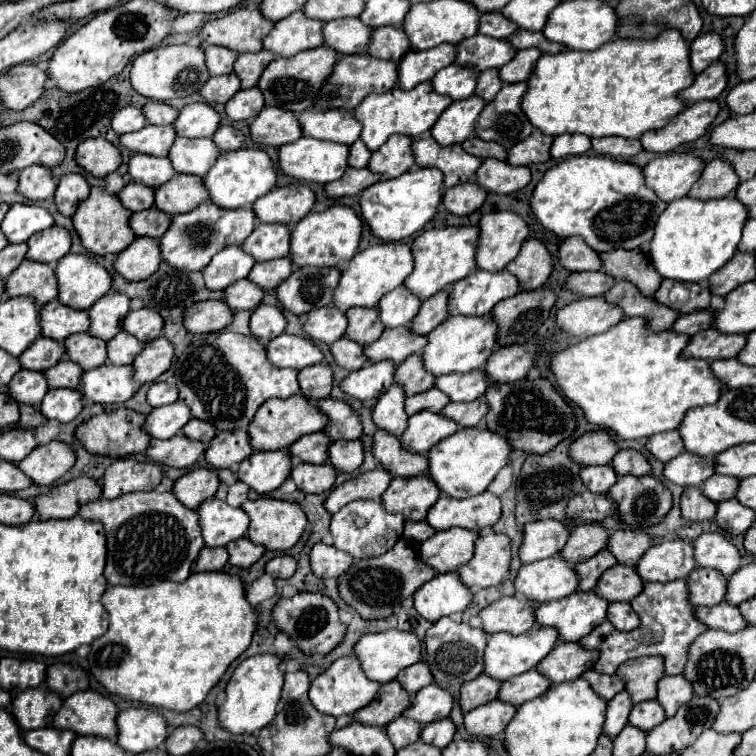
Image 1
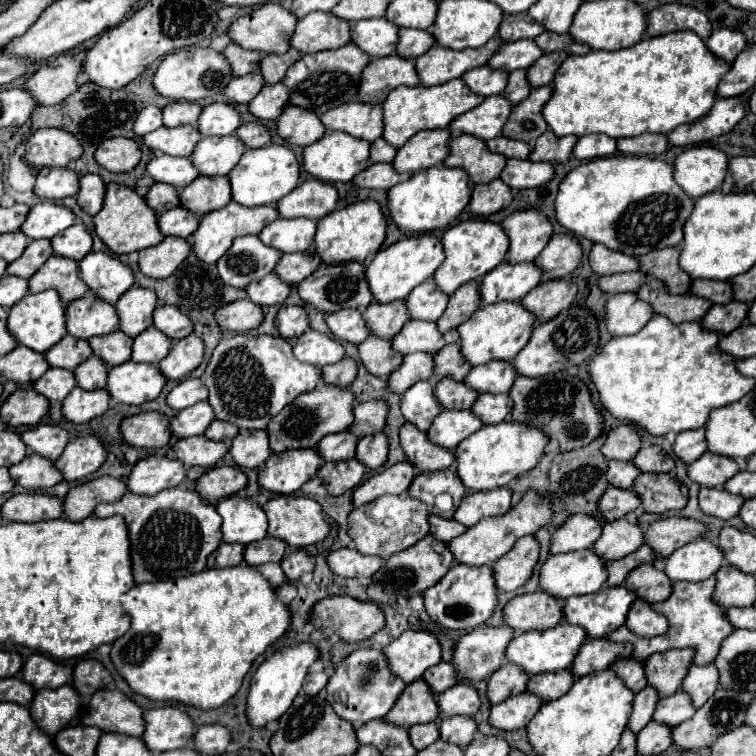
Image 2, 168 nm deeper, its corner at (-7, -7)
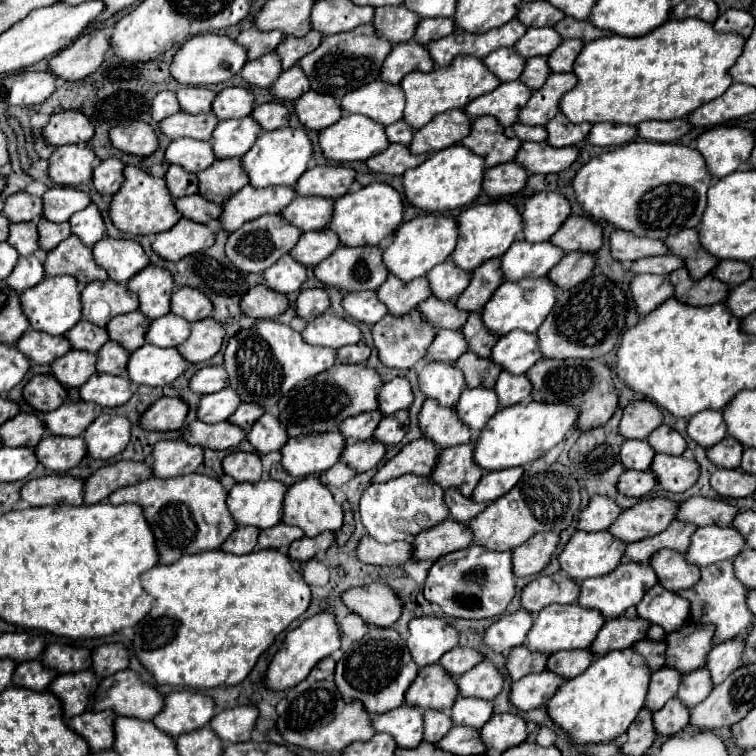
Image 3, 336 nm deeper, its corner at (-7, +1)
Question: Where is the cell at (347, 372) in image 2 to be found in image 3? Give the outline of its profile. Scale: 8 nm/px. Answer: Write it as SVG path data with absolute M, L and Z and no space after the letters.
M357 342L357 344L349 344L337 350L337 360L339 362L351 362L351 364L361 364L369 358L371 348L365 342Z

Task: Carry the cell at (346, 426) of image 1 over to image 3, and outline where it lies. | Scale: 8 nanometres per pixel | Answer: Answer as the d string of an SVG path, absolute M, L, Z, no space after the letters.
M397 376L391 382L385 382L379 392L379 410L385 416L409 408L411 402L413 402L413 390L405 376Z

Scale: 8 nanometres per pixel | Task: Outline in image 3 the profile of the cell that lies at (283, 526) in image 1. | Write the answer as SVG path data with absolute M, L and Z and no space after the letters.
M307 476L307 478L299 480L297 484L293 484L287 490L283 510L285 510L283 522L291 524L291 526L299 526L305 532L305 536L317 536L325 530L335 532L343 524L343 506L335 502L333 494L327 490L327 486L317 476Z

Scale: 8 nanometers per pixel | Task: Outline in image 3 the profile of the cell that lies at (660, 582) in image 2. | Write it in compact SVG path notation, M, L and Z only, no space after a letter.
M659 550L651 558L651 566L659 576L659 584L663 584L667 590L679 592L699 582L699 566L687 562L681 552Z

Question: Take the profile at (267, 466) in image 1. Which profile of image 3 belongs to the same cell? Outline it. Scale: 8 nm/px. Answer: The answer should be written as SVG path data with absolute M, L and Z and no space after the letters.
M323 432L317 438L297 436L289 438L283 446L283 468L295 476L305 478L315 472L325 472L335 462L339 462L341 452L345 448L345 436L341 432Z

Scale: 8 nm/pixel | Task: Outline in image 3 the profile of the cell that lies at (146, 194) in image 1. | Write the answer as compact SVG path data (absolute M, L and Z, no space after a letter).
M171 166L165 174L165 180L169 184L169 192L173 198L179 198L179 196L189 196L189 194L195 194L199 190L199 180L195 174L187 172L185 168L181 166Z

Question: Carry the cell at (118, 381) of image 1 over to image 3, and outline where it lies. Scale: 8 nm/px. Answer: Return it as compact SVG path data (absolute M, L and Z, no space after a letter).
M145 344L139 350L131 352L127 364L129 378L135 384L147 386L165 386L177 380L187 368L187 360L177 352L177 348L159 348Z

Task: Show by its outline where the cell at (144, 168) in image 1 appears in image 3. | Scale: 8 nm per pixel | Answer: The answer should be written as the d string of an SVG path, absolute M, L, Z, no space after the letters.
M177 138L169 144L165 160L169 164L179 164L183 168L189 168L189 172L201 172L215 162L215 154L209 142L195 138Z

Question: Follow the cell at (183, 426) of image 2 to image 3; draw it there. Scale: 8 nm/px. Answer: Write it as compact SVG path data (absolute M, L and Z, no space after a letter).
M223 388L213 394L205 394L197 408L197 418L209 424L227 420L241 404L239 394L233 388Z

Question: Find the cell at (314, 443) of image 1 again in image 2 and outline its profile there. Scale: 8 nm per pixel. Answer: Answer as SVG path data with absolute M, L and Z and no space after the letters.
M339 432L325 436L315 450L325 462L341 462L341 460L351 460L355 456L355 446L357 446L357 436L353 436L351 432Z

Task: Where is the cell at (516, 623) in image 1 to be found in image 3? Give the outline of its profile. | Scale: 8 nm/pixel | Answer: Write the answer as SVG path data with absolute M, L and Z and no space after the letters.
M557 572L551 576L539 576L531 580L521 592L521 606L537 614L549 604L575 604L579 598L581 586L565 572Z

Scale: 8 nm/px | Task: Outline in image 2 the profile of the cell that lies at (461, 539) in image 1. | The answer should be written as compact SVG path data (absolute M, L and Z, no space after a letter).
M529 490L523 500L511 508L505 516L495 516L481 520L477 526L463 532L463 536L457 536L447 544L447 550L453 554L455 564L467 564L467 566L483 566L483 564L495 564L503 554L507 554L509 548L513 548L515 540L527 534L533 534L539 526L549 524L551 520L551 508L549 502L543 496L537 496L537 492Z

